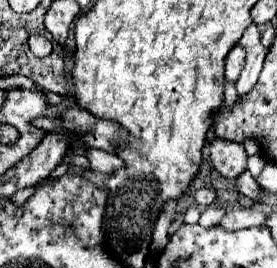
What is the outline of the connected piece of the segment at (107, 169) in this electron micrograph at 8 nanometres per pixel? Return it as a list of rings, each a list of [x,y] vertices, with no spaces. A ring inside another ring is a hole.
[[[87,150],[85,154],[89,158],[89,168],[93,172],[103,172],[103,174],[111,174],[117,168],[123,168],[121,158],[117,158],[117,154],[105,152],[105,150]]]

